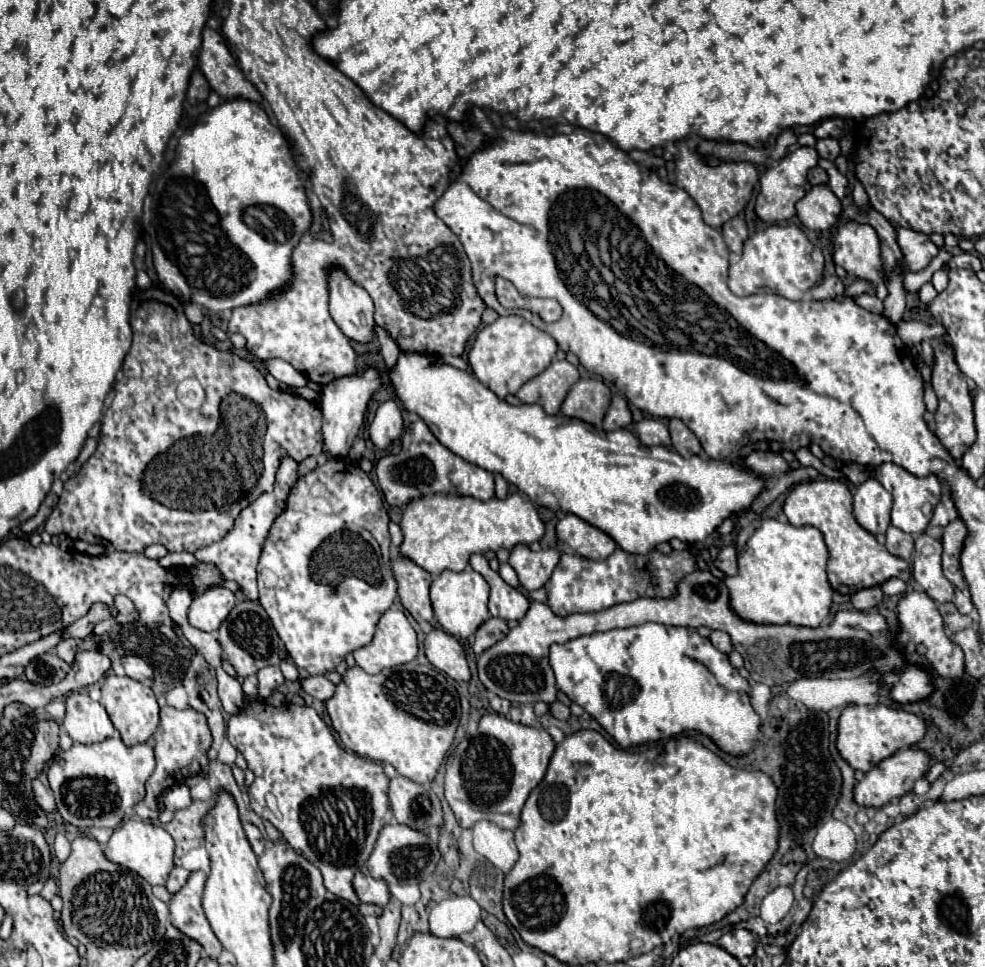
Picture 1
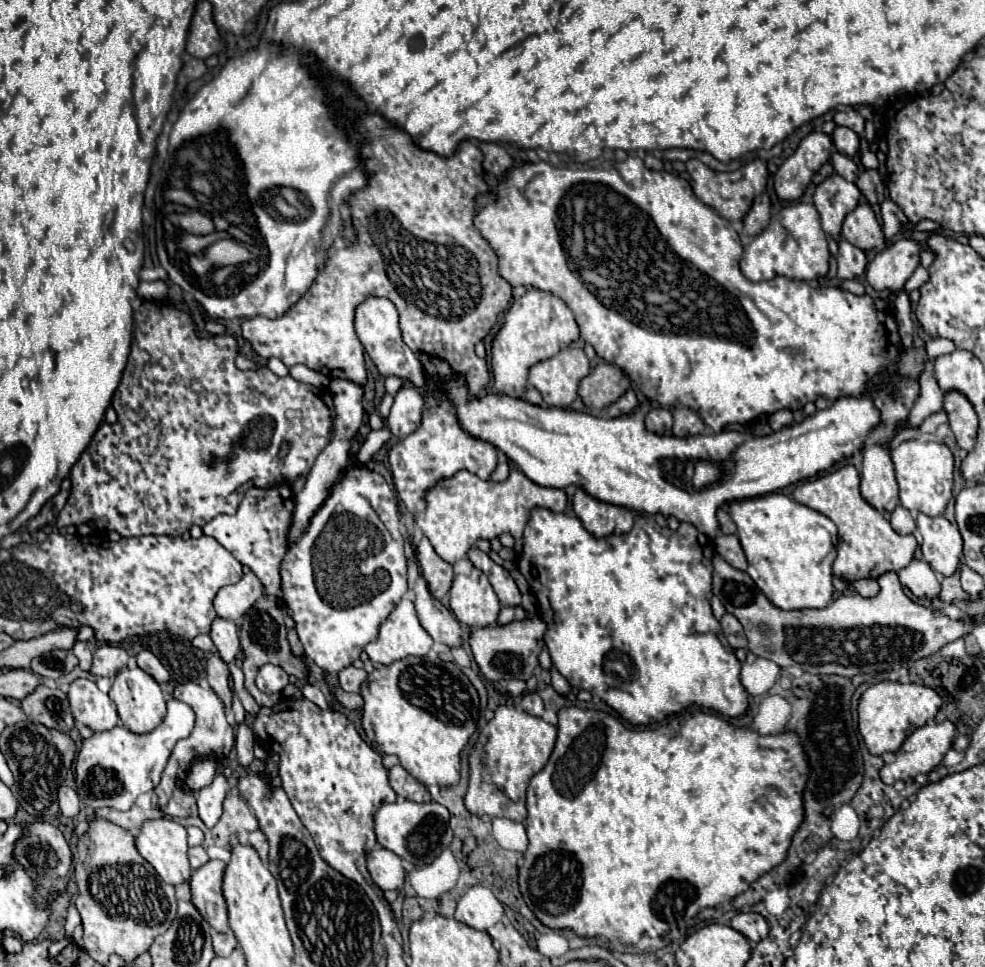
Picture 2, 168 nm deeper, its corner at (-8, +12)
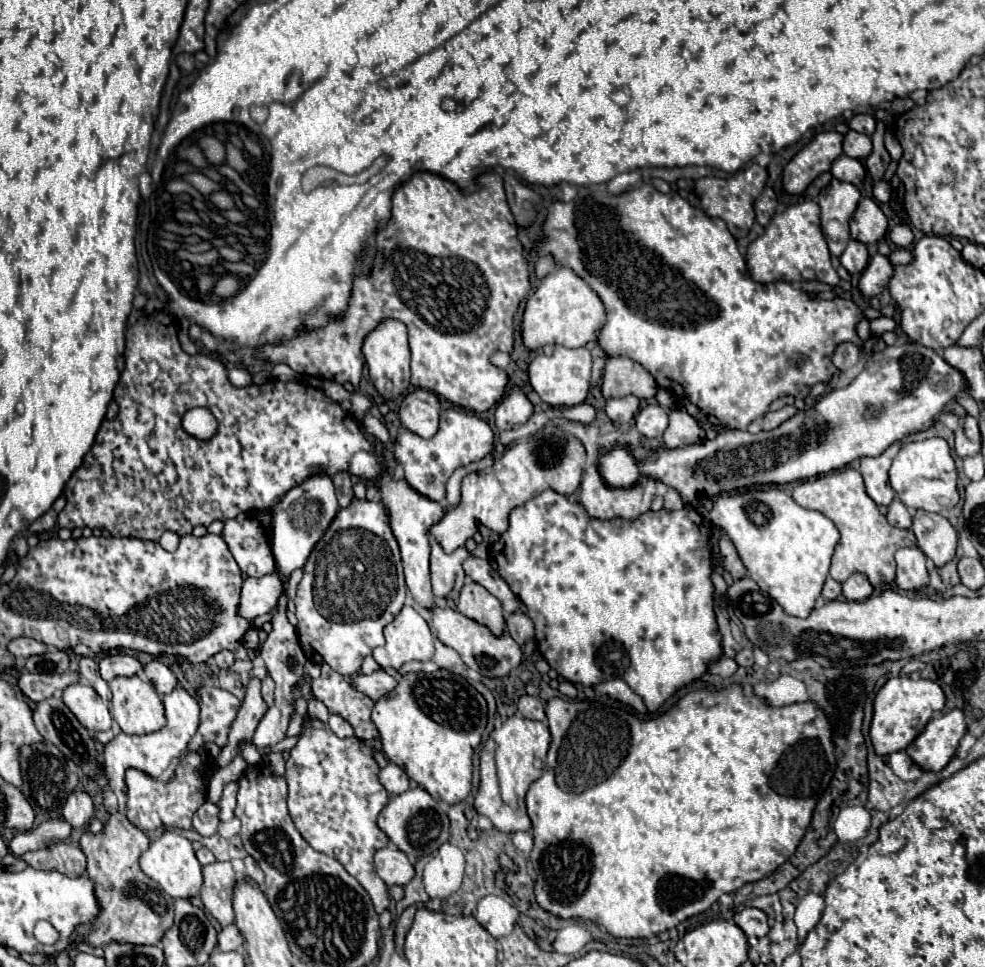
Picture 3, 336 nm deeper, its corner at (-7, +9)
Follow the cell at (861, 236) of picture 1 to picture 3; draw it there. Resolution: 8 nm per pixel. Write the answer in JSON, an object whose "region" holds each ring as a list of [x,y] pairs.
{"region":[[[863,198],[851,218],[851,238],[877,244],[887,232],[887,216],[873,198]]]}

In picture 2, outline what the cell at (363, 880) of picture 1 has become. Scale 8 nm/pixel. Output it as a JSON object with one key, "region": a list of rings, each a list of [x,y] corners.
{"region":[[[374,847],[372,851],[368,851],[368,873],[382,891],[402,889],[404,885],[402,859],[382,847]]]}

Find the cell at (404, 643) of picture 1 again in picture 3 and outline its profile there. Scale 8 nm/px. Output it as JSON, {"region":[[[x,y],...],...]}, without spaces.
{"region":[[[405,606],[385,628],[385,640],[385,646],[373,650],[373,658],[385,670],[399,670],[403,664],[413,660],[429,662],[435,654],[435,638],[429,624],[409,606]]]}

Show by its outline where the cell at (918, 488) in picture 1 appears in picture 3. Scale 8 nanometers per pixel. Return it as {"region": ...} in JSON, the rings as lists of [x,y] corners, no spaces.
{"region":[[[929,438],[921,442],[907,442],[899,450],[889,470],[889,482],[895,494],[909,508],[921,508],[927,512],[941,512],[953,508],[959,502],[957,492],[957,468],[951,450],[943,438]]]}

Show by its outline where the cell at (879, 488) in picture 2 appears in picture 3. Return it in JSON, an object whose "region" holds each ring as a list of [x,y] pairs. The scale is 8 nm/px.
{"region":[[[899,442],[893,444],[891,448],[887,448],[877,458],[861,458],[861,476],[865,480],[867,494],[877,504],[889,506],[893,496],[895,496],[895,492],[893,492],[893,488],[889,484],[889,478],[887,478],[887,472],[889,472],[889,466],[891,466],[897,450],[899,450]]]}

